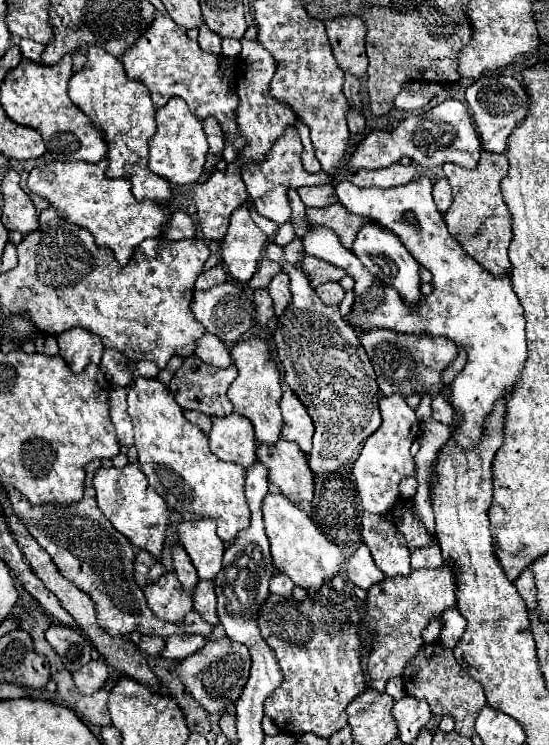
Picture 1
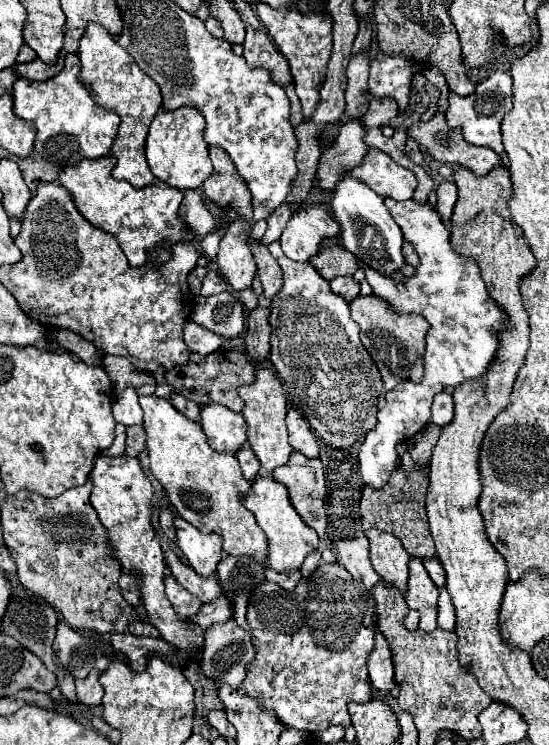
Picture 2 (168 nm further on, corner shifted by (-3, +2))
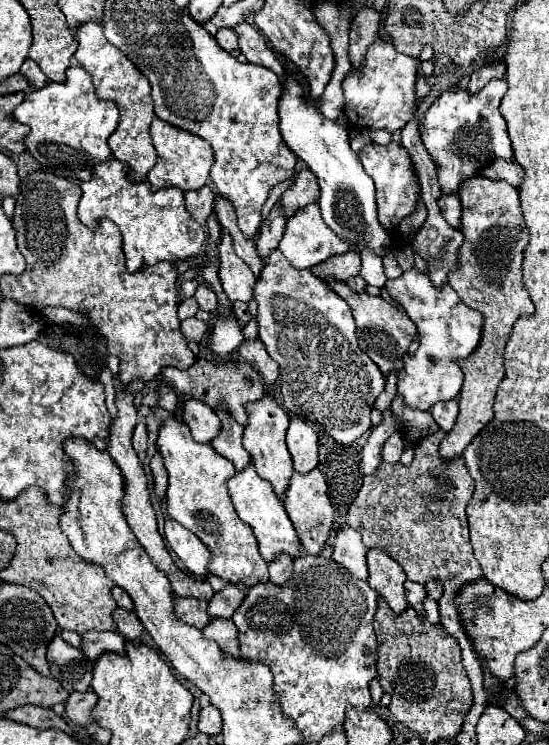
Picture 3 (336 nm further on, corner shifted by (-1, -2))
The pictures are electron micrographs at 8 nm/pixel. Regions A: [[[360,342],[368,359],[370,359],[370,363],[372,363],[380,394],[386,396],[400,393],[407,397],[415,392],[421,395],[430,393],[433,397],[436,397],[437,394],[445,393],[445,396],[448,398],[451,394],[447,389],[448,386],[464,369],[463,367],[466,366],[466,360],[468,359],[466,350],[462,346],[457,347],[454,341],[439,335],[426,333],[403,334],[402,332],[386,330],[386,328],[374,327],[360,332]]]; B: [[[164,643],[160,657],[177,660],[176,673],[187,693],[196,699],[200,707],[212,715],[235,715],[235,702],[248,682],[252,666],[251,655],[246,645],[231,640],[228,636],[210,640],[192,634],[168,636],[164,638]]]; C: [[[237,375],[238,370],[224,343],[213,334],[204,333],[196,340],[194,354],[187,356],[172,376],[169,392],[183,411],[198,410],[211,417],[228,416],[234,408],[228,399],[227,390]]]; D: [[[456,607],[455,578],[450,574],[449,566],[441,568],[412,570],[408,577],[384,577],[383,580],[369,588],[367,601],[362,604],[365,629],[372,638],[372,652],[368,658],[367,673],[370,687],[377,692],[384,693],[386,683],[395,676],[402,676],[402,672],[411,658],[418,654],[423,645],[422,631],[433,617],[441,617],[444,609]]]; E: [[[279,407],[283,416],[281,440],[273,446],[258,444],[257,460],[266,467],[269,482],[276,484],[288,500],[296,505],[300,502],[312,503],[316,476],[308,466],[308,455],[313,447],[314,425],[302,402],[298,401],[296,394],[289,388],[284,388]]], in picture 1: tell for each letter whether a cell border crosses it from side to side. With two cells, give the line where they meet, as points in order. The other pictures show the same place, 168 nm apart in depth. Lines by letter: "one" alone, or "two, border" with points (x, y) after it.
A: two, border (458, 347), (455, 357), (441, 373), (441, 381), (446, 389)
B: two, border (206, 639), (201, 648), (177, 661)
C: two, border (194, 355), (197, 355), (204, 362), (218, 367), (226, 367), (232, 364)
D: one
E: two, border (281, 439), (292, 441), (307, 456)

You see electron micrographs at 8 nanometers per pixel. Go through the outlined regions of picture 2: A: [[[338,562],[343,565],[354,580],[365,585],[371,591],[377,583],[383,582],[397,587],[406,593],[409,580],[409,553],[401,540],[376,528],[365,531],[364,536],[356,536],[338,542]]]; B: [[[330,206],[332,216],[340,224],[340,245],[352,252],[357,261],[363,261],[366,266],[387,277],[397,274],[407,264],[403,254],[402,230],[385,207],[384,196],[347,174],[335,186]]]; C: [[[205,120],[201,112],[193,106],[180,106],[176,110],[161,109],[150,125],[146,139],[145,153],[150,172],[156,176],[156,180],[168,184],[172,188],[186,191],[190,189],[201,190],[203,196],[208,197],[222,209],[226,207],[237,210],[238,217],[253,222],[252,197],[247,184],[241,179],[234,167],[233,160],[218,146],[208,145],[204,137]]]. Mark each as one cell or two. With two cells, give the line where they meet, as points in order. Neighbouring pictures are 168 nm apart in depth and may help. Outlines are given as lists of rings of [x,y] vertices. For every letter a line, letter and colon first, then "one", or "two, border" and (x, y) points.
A: two, border (364, 536), (369, 543), (371, 565), (382, 581)
B: one
C: two, border (208, 145), (207, 150), (211, 171), (201, 184), (201, 189)

